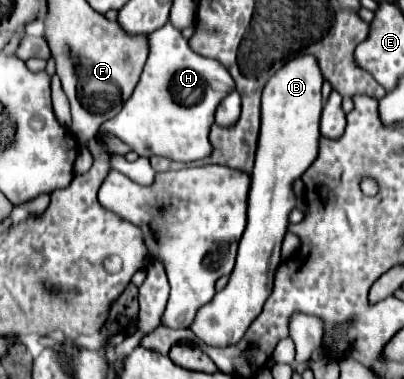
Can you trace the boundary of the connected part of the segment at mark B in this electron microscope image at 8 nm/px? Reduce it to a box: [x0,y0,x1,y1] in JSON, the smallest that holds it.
[189,55,323,347]

